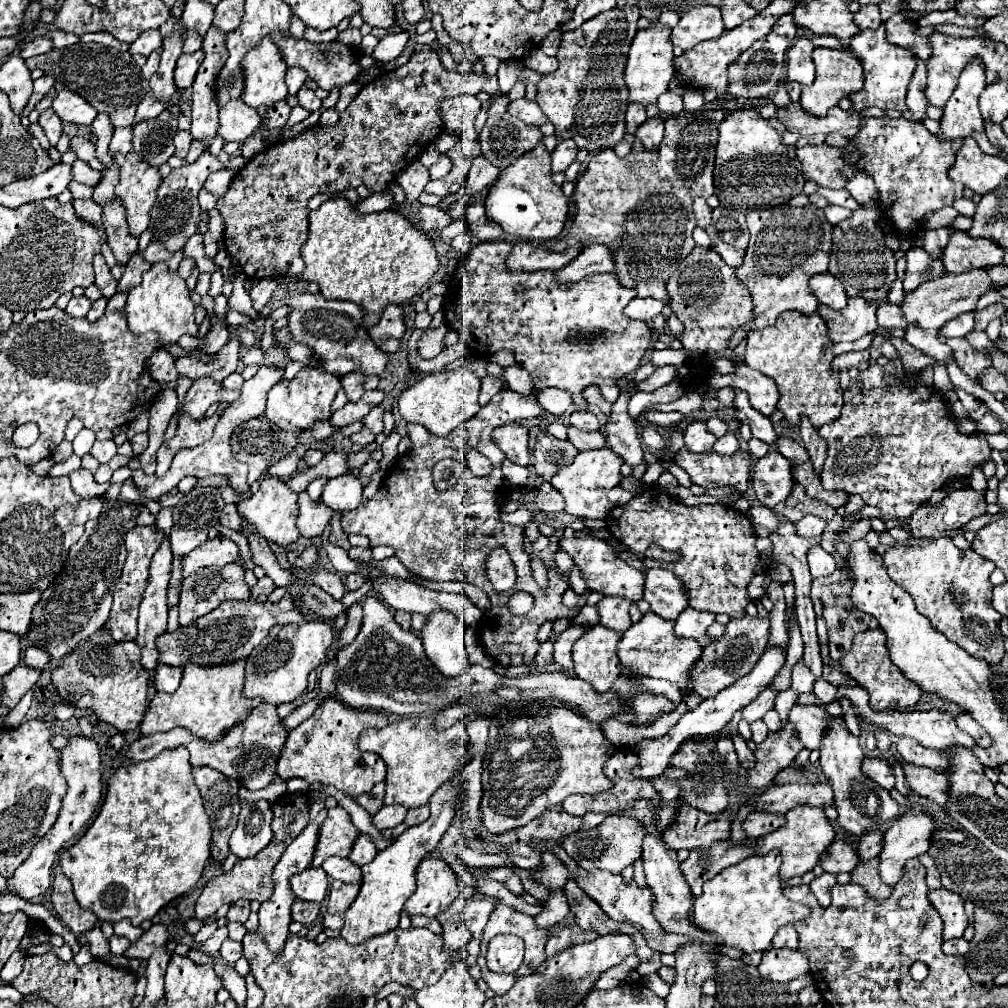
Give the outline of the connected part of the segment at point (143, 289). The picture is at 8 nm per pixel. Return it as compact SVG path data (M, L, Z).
M162 261L154 263L152 269L148 269L142 275L142 283L128 293L126 313L128 313L128 327L132 333L140 335L144 331L158 331L160 345L176 343L184 333L190 333L192 337L196 337L198 333L198 325L194 321L194 303L190 299L186 281L176 271L170 271L168 263Z

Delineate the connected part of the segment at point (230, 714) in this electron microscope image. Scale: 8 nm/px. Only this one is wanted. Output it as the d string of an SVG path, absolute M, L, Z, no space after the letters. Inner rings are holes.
M246 659L234 661L230 665L188 665L182 675L182 683L176 693L154 693L148 703L146 717L142 721L142 735L152 735L156 731L170 731L174 727L184 727L200 739L214 741L224 733L224 729L244 721L248 711L262 703L260 697L246 699L242 697L244 689L244 669Z

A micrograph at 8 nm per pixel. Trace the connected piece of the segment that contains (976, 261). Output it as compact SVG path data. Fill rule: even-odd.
M954 231L942 253L948 273L964 273L970 269L984 269L986 265L1000 265L1004 251L990 239L972 239L962 231Z

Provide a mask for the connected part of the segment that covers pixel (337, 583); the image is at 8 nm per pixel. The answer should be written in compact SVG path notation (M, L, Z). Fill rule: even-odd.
M326 569L310 571L310 581L316 583L318 587L322 587L328 595L332 595L332 599L342 599L342 595L346 593L342 579L332 571L326 571Z

